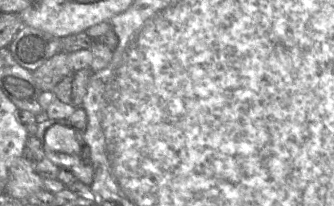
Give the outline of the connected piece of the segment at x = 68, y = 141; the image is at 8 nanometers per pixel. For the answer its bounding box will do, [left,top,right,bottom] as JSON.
[45,120,85,154]

